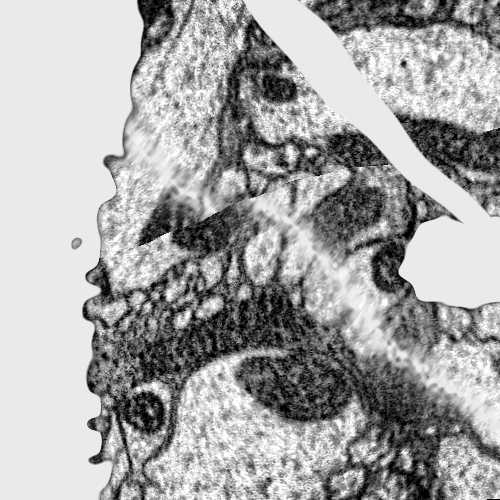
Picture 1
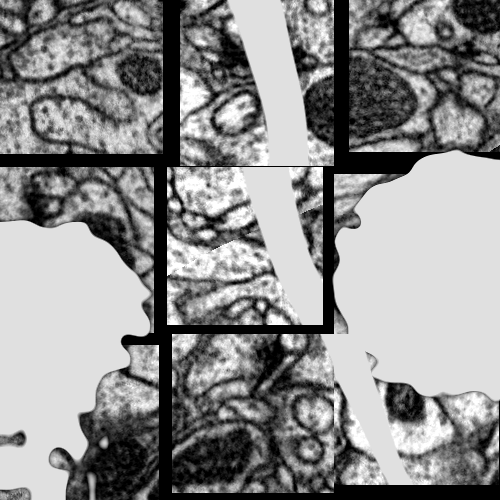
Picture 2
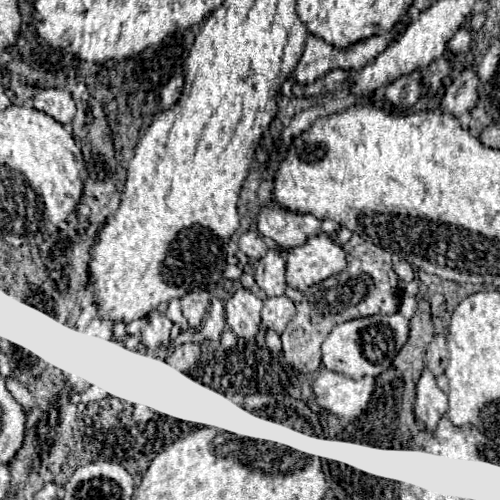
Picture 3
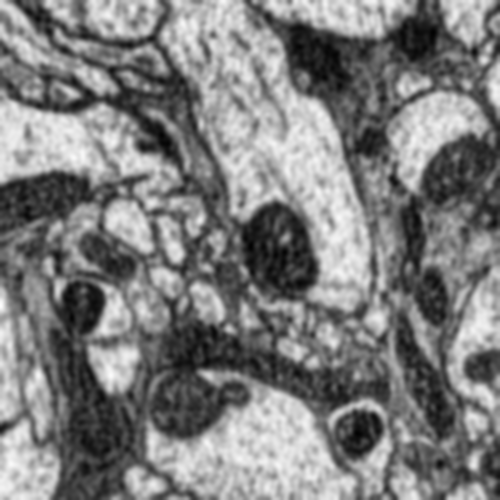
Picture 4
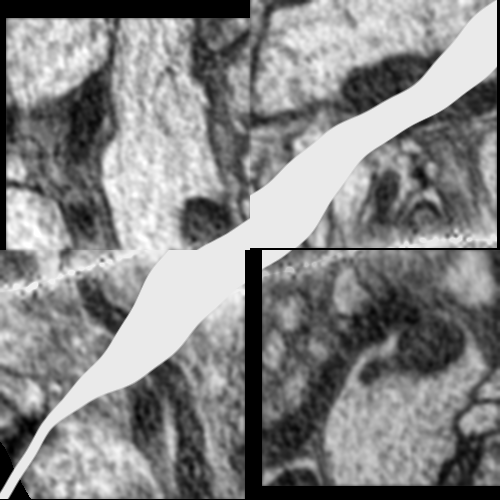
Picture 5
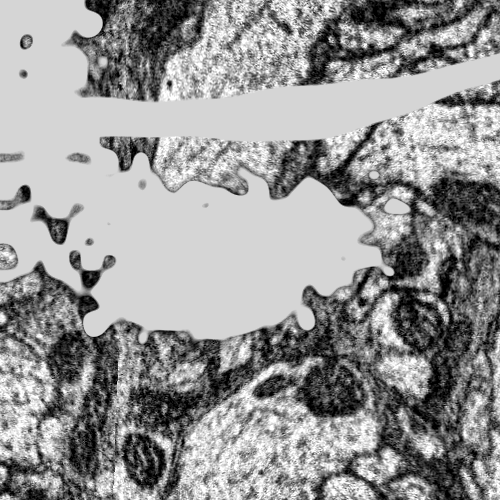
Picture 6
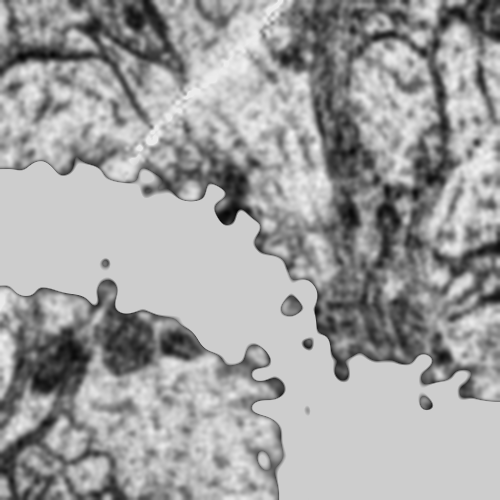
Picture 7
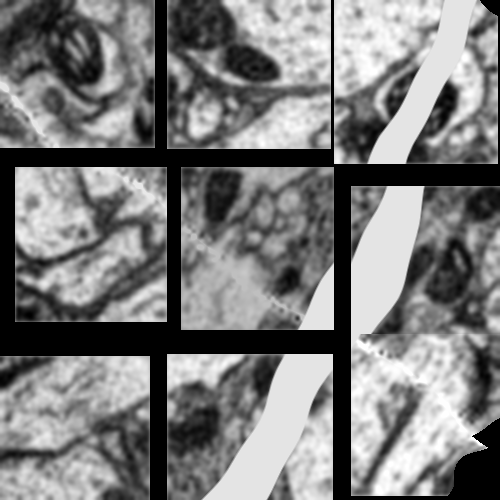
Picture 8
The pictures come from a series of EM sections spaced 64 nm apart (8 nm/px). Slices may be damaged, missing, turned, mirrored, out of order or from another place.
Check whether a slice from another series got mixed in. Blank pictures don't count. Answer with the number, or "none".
2

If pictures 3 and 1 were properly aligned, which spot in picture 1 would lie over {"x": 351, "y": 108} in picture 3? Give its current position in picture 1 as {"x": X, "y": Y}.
{"x": 359, "y": 28}

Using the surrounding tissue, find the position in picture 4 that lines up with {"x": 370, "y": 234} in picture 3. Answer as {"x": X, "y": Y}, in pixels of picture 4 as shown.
{"x": 81, "y": 194}

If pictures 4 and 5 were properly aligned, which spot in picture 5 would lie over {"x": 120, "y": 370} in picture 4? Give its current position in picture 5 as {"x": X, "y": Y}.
{"x": 467, "y": 290}

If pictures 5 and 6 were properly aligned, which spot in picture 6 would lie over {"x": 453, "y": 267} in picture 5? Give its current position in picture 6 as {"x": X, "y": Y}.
{"x": 388, "y": 358}

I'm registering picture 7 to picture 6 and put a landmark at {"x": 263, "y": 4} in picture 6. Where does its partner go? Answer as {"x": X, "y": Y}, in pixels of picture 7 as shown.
{"x": 225, "y": 27}

